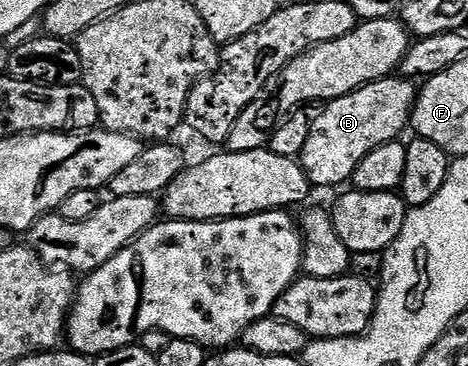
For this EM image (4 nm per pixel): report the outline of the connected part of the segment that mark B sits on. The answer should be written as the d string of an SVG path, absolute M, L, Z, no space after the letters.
M386 78L365 84L343 98L335 98L314 115L311 135L299 157L301 169L307 174L310 185L333 188L336 184L348 185L355 174L355 166L379 146L398 139L404 128L410 127L413 107L419 88L412 80Z

